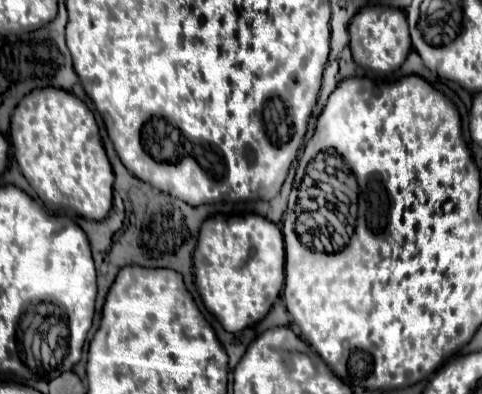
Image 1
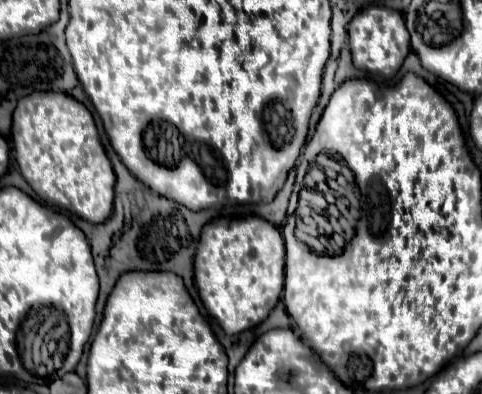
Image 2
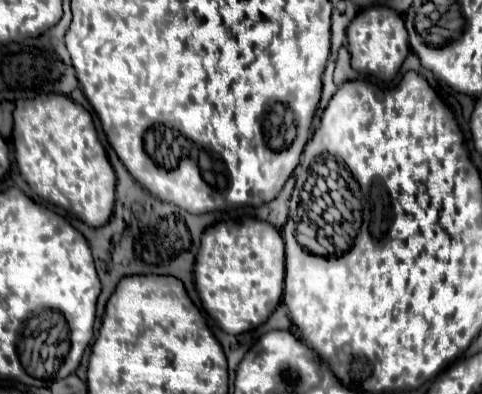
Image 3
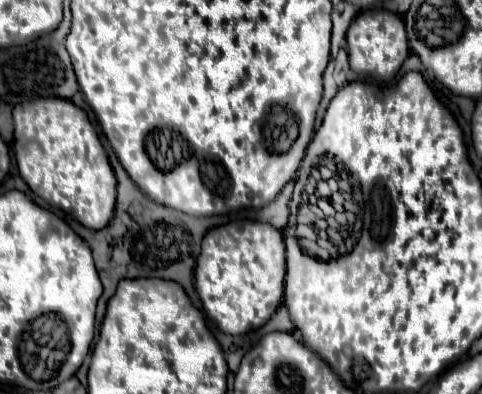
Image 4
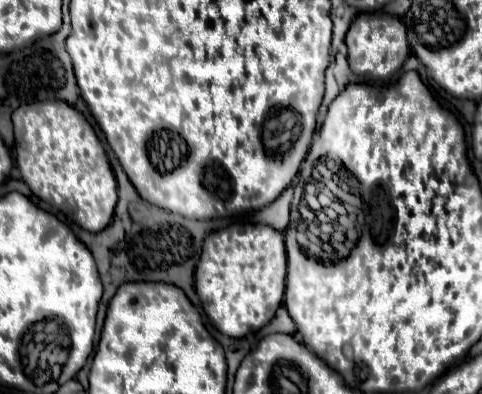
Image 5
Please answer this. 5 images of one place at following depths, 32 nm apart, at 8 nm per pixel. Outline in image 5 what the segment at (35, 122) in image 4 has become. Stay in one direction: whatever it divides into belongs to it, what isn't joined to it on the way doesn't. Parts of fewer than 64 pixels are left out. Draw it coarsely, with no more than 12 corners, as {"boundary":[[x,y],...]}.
{"boundary":[[82,112],[12,114],[32,194],[100,232],[116,178]]}

